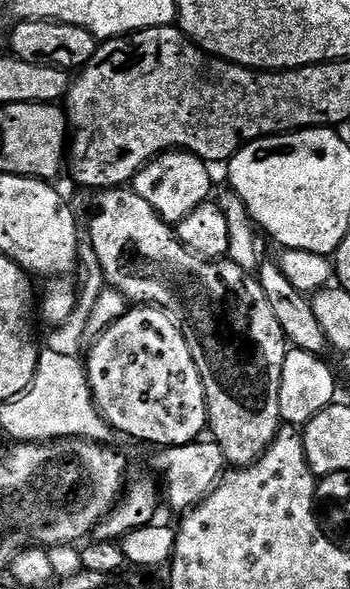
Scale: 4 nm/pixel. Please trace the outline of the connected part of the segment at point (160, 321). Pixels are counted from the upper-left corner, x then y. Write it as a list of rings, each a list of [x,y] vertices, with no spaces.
[[[136,305],[125,310],[120,320],[114,321],[100,335],[95,336],[86,358],[88,384],[94,405],[113,432],[153,443],[156,449],[186,446],[201,438],[208,431],[208,406],[206,389],[188,344],[185,328],[174,320],[173,312],[155,305]]]

